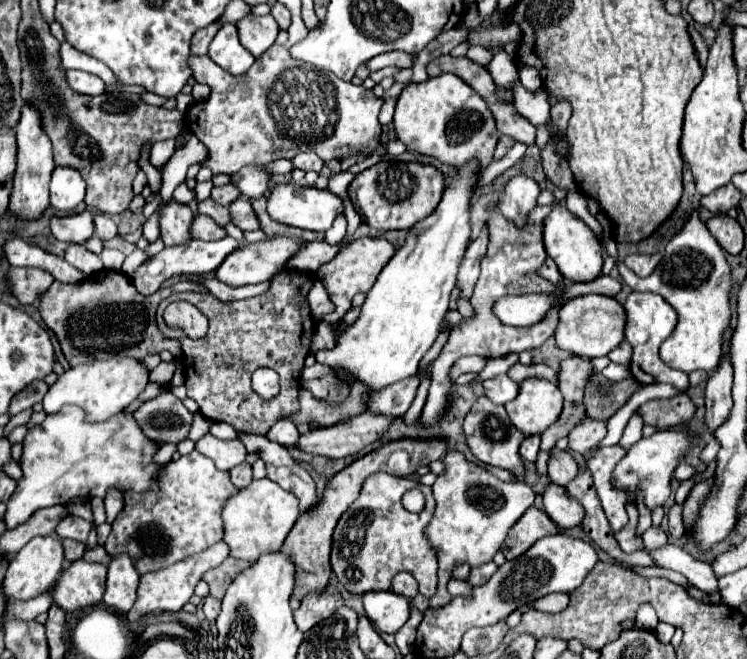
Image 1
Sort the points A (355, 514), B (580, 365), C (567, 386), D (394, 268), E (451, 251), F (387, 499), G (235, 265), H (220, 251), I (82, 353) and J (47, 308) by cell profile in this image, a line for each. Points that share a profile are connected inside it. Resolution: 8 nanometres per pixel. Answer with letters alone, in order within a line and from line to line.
A F
B C
D E
G
H
I J

